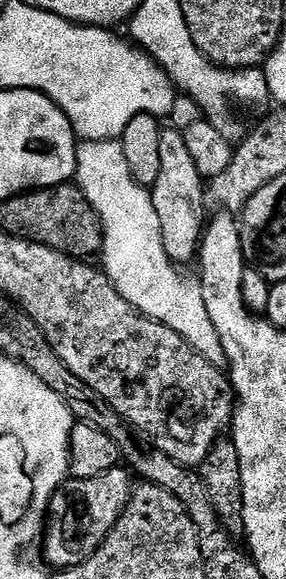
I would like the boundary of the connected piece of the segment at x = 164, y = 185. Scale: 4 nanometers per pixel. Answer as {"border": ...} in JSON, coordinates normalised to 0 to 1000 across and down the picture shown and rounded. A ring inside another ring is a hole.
{"border":[[[563,223],[559,228],[559,275],[566,297],[552,297],[552,311],[524,330],[538,358],[552,363],[556,385],[566,390],[566,416],[580,435],[615,456],[657,453],[689,444],[699,415],[713,408],[720,375],[720,314],[699,306],[689,287],[650,256],[650,242],[626,223]]]}

